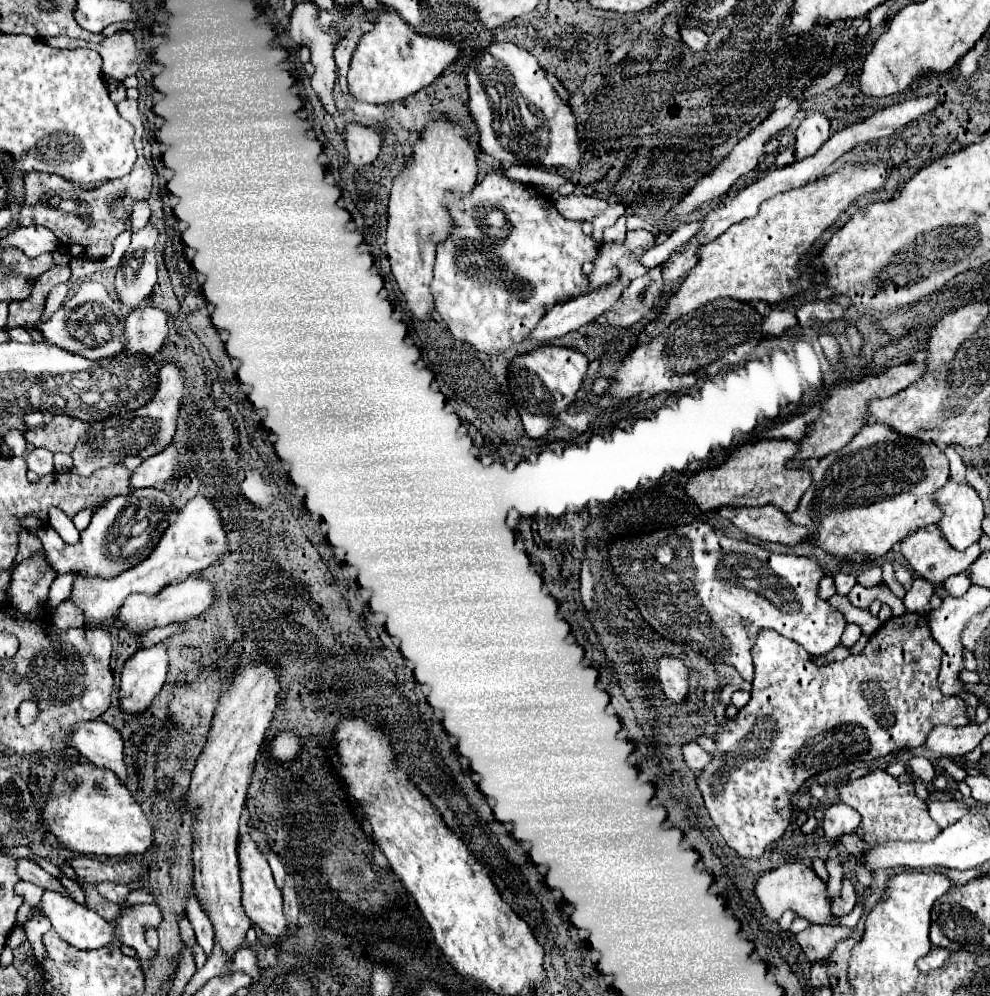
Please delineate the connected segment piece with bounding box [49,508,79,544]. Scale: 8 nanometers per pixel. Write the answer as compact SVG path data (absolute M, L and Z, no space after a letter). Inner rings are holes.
M51 508L49 514L51 514L49 516L49 524L57 530L57 534L61 536L61 540L69 542L69 544L77 544L79 542L79 532L73 526L71 518L67 518L59 508Z

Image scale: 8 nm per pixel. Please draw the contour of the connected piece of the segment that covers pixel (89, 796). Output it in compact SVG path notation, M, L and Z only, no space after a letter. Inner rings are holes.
M75 764L75 766L67 768L67 770L61 770L61 772L55 776L53 792L51 792L51 796L49 796L47 804L45 804L43 822L45 822L45 826L41 826L41 828L43 828L45 832L55 834L55 836L57 836L57 842L59 842L61 846L65 846L65 848L69 848L69 850L75 850L75 852L79 852L79 854L93 854L93 856L127 856L127 854L143 854L143 852L147 852L147 848L153 844L153 826L151 826L151 822L147 820L147 816L145 816L145 812L141 810L141 806L133 800L131 792L129 792L123 784L119 784L119 780L117 780L117 776L113 776L113 772L101 770L101 768L93 766L93 764ZM73 780L77 780L77 788L75 788L75 790L71 788L71 786L73 786Z

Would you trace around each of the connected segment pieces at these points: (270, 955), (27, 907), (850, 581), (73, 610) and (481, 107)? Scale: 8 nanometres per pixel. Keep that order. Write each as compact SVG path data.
M267 946L267 948L263 948L261 954L259 954L259 968L273 966L273 964L275 964L275 954L277 954L277 948L275 948L275 946Z
M23 902L21 908L17 910L17 922L15 922L15 928L25 928L27 920L31 920L35 914L43 916L43 910L39 906L31 906L29 902Z
M838 572L834 576L836 592L837 594L847 596L847 594L851 591L851 589L856 584L856 579L852 574Z
M65 600L65 602L61 602L61 604L57 606L57 612L55 612L53 622L55 622L55 626L57 626L59 630L69 630L69 628L85 626L85 624L81 624L81 620L77 620L79 614L81 614L81 612L77 612L77 606L73 606L71 600Z
M489 42L473 48L473 52L487 52L503 62L493 66L469 64L467 68L469 112L479 128L479 144L483 152L499 162L581 172L583 154L573 112L557 96L535 56L511 42Z

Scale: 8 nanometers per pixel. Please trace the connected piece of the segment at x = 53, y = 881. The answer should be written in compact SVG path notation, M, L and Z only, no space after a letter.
M23 860L19 864L17 872L21 872L21 880L29 880L29 882L35 882L37 886L43 886L45 890L55 890L55 892L61 892L63 896L69 896L67 888L57 878L53 878L51 874L47 874L43 868L37 868L37 866L29 864L27 860Z

